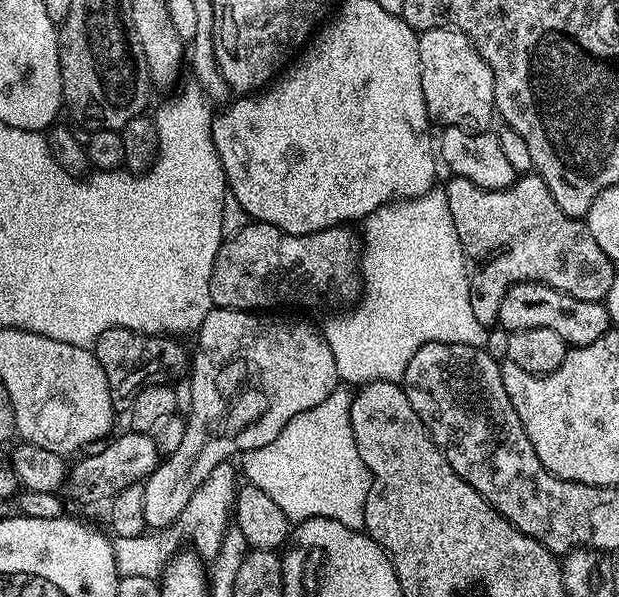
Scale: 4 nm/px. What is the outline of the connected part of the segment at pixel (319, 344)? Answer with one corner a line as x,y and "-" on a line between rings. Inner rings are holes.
215,307
200,325
197,332
199,348
196,349
195,355
193,351
193,358
189,363
189,382
192,385
192,401
189,408
191,416
186,416
186,427
181,445
177,446
175,452
168,454
143,483
145,517
149,520
152,528
167,527
170,523
178,524
182,520
185,505
189,505
189,497
193,497
193,493
197,493
197,489
203,484
205,477
209,477
209,473
213,473
213,469
217,469
217,465
228,462
232,458
230,455
236,454
235,456
238,456
244,451
261,449
261,445
269,445
269,441
273,441
273,437
277,437
277,433
281,433
281,429
285,429
285,425
289,425
289,421
293,417
297,417
297,413
301,413
305,409
313,409
313,405
321,405
321,401
325,401
325,397
329,397
329,393
333,393
335,388
340,386
337,361
333,361
333,349
329,349
326,339
318,330
314,331
307,323
278,323
277,320
266,319
265,316
266,314
254,311
237,311
233,307

